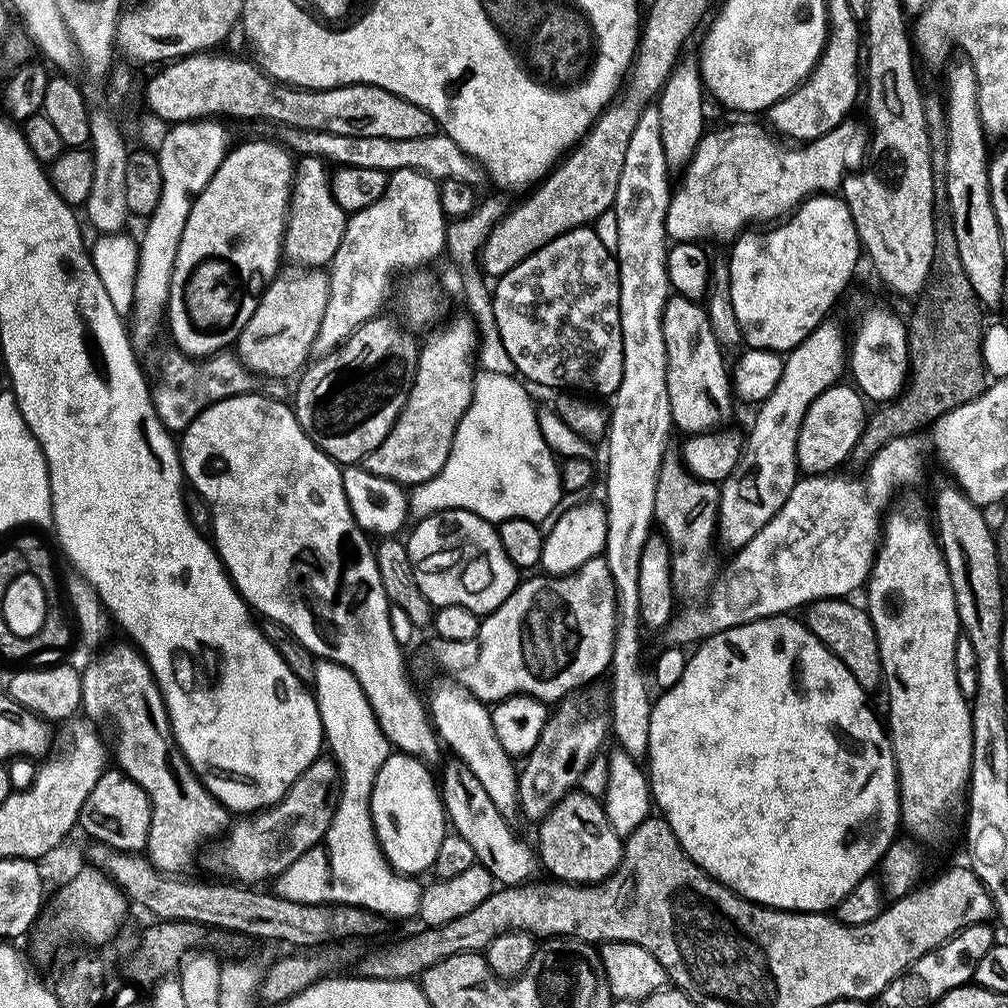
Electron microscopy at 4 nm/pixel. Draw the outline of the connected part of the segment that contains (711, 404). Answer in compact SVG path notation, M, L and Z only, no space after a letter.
M671 297L664 311L663 337L666 340L667 390L670 394L673 425L679 431L681 428L689 437L716 432L723 425L720 423L732 412L734 390L728 360L724 357L724 352L714 336L707 309L697 301L684 297Z

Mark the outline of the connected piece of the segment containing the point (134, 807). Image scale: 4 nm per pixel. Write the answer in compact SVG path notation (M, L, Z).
M119 770L105 771L104 777L94 786L90 798L86 798L86 806L82 806L79 827L89 836L89 841L105 844L114 852L131 852L140 854L147 849L150 838L150 822L152 821L152 803L126 773Z

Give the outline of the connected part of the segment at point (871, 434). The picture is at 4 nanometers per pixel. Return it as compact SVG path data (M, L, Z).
M937 215L934 266L932 276L928 279L926 297L928 296L934 311L948 313L944 316L944 324L940 320L931 320L928 316L916 316L912 324L910 320L910 379L899 398L877 407L880 409L867 417L861 440L854 446L850 457L851 463L856 463L861 470L867 469L875 456L890 445L890 442L923 433L924 427L927 429L932 426L956 407L974 402L989 388L990 377L984 366L982 347L985 313L980 300L974 295L966 294L969 282L970 277L962 266L962 254L958 254L958 238L954 234L951 215Z

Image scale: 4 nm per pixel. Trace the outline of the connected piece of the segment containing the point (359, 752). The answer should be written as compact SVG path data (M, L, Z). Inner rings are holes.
M321 663L318 703L324 723L327 747L340 765L342 783L337 799L334 821L325 843L310 850L279 879L287 899L299 904L349 904L365 908L377 916L396 920L419 917L425 885L419 879L401 876L388 863L380 848L373 824L373 788L382 766L393 755L394 745L386 738L372 704L366 698L358 678L337 664ZM328 868L332 868L332 896L328 896Z

